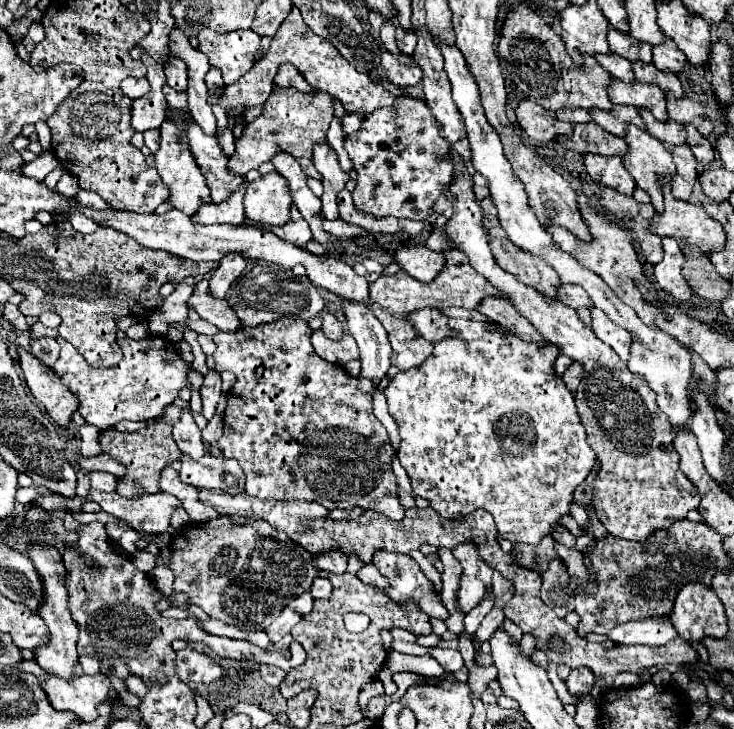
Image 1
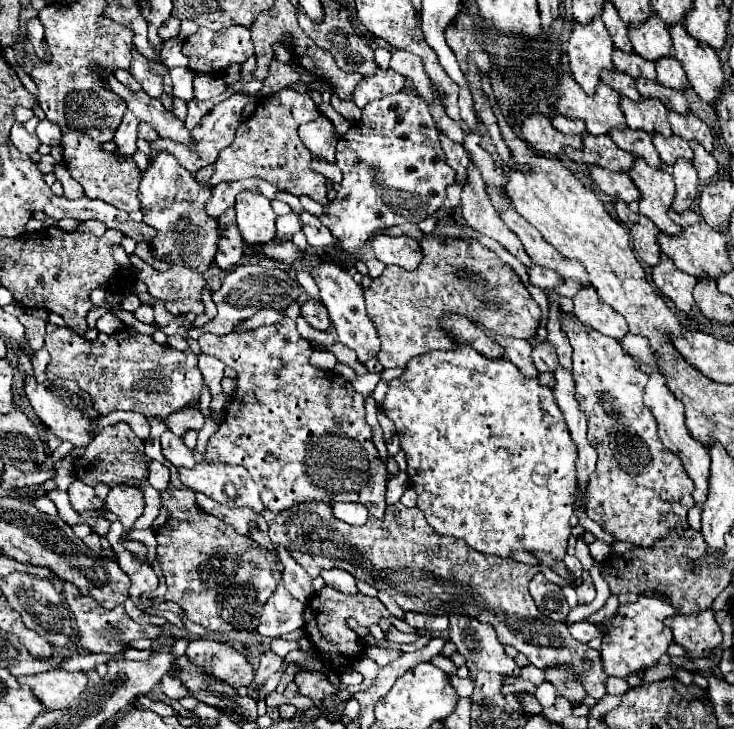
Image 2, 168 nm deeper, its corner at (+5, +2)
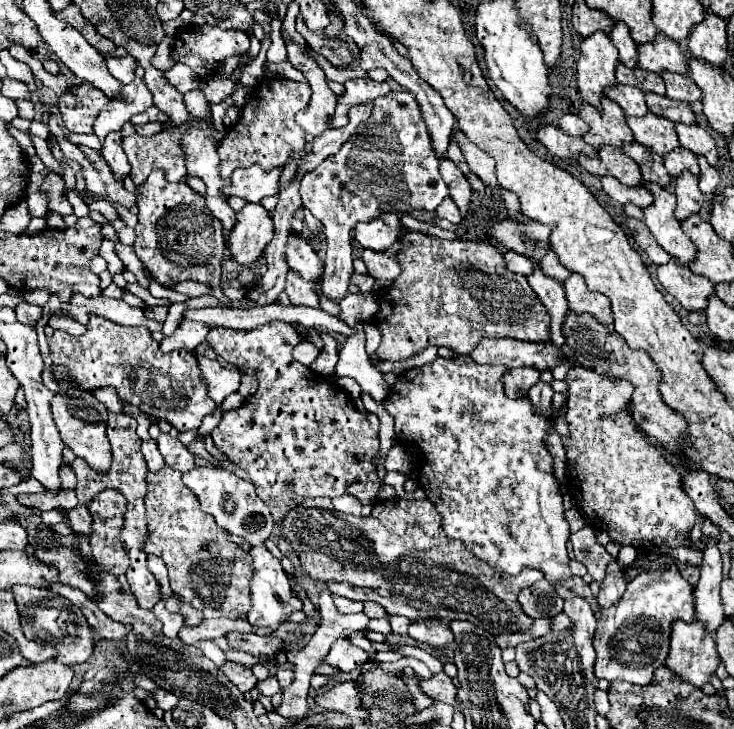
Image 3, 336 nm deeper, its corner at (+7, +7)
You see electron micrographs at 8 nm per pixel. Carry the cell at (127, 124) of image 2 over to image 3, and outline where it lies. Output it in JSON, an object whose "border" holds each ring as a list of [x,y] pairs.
{"border":[[[108,133],[108,137],[104,139],[102,145],[102,157],[108,161],[110,169],[114,171],[116,177],[124,177],[130,173],[130,163],[128,157],[124,157],[124,149],[122,149],[122,135],[116,133]]]}

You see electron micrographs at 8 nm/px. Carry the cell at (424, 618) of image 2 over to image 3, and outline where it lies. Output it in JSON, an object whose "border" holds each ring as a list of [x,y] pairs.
{"border":[[[442,619],[412,621],[408,635],[420,643],[434,647],[434,649],[446,649],[454,641],[452,629]]]}

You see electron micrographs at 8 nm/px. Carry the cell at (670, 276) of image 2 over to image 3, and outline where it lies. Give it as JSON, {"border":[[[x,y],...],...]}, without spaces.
{"border":[[[676,259],[658,267],[658,281],[688,311],[706,309],[706,299],[714,291],[714,285],[706,277],[692,273]]]}

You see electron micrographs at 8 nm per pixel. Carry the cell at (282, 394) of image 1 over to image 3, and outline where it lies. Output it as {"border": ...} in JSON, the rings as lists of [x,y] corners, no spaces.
{"border":[[[272,321],[252,331],[214,327],[206,335],[206,341],[212,345],[216,355],[226,361],[254,369],[260,381],[258,391],[246,397],[238,409],[224,413],[220,425],[210,435],[216,449],[250,475],[258,497],[270,507],[276,523],[284,519],[288,509],[300,505],[306,497],[334,499],[348,493],[358,497],[364,505],[372,505],[378,499],[378,491],[382,487],[374,463],[378,453],[378,437],[364,415],[356,409],[350,395],[334,379],[314,373],[292,357],[292,349],[300,343],[300,335],[290,323]]]}

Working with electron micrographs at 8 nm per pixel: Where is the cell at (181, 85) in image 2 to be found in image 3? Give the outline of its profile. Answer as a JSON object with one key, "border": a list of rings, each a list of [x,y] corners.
{"border":[[[192,89],[192,91],[188,91],[188,93],[184,93],[184,105],[186,105],[186,109],[196,117],[206,117],[208,113],[210,113],[210,107],[208,107],[208,101],[206,101],[206,97],[202,95],[202,91],[200,89]]]}

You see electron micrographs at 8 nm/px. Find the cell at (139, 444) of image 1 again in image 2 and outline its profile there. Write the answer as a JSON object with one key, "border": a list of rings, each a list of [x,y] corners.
{"border":[[[116,486],[110,488],[110,494],[104,500],[106,510],[118,516],[124,530],[130,530],[132,524],[144,512],[144,496],[134,486]]]}

